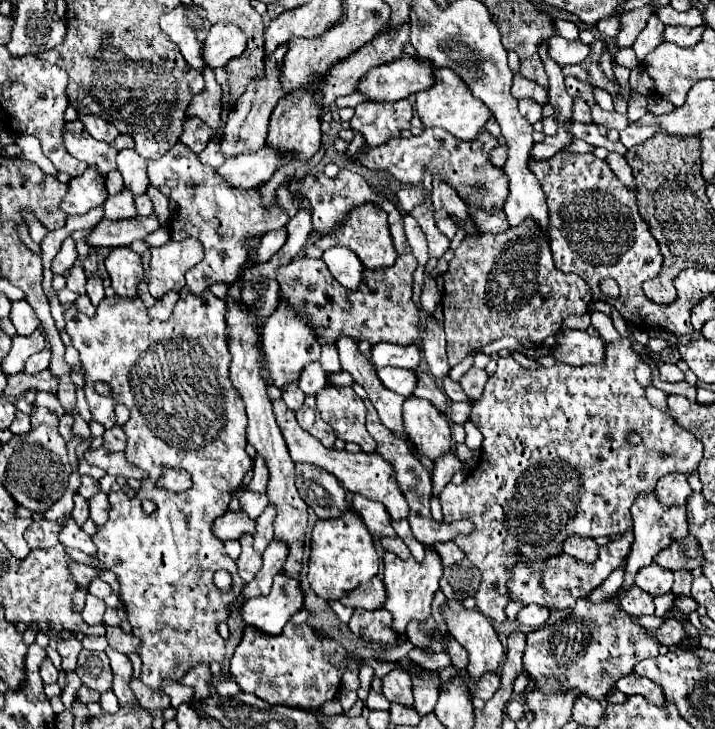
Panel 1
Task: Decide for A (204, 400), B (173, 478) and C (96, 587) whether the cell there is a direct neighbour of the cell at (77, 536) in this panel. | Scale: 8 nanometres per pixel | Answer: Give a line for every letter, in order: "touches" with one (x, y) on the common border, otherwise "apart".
A: touches (94, 544)
B: apart
C: apart

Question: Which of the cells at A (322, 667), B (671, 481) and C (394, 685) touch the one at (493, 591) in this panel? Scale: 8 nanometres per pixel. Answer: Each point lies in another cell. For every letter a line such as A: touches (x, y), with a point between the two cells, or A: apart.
A: apart
B: touches (667, 474)
C: apart

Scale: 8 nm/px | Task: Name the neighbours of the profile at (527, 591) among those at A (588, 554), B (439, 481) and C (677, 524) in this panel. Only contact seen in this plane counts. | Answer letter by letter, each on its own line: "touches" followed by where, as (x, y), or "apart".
A: touches (582, 560)
B: apart
C: touches (631, 545)

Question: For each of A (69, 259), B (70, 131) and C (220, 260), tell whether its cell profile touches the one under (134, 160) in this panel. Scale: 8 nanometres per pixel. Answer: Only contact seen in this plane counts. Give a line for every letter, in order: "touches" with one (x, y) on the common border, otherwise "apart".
A: apart
B: touches (115, 160)
C: touches (147, 173)

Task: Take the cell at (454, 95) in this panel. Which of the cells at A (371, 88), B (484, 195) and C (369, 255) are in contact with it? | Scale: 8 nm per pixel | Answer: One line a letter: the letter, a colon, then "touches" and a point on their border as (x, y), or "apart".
A: touches (432, 85)
B: touches (454, 135)
C: apart

